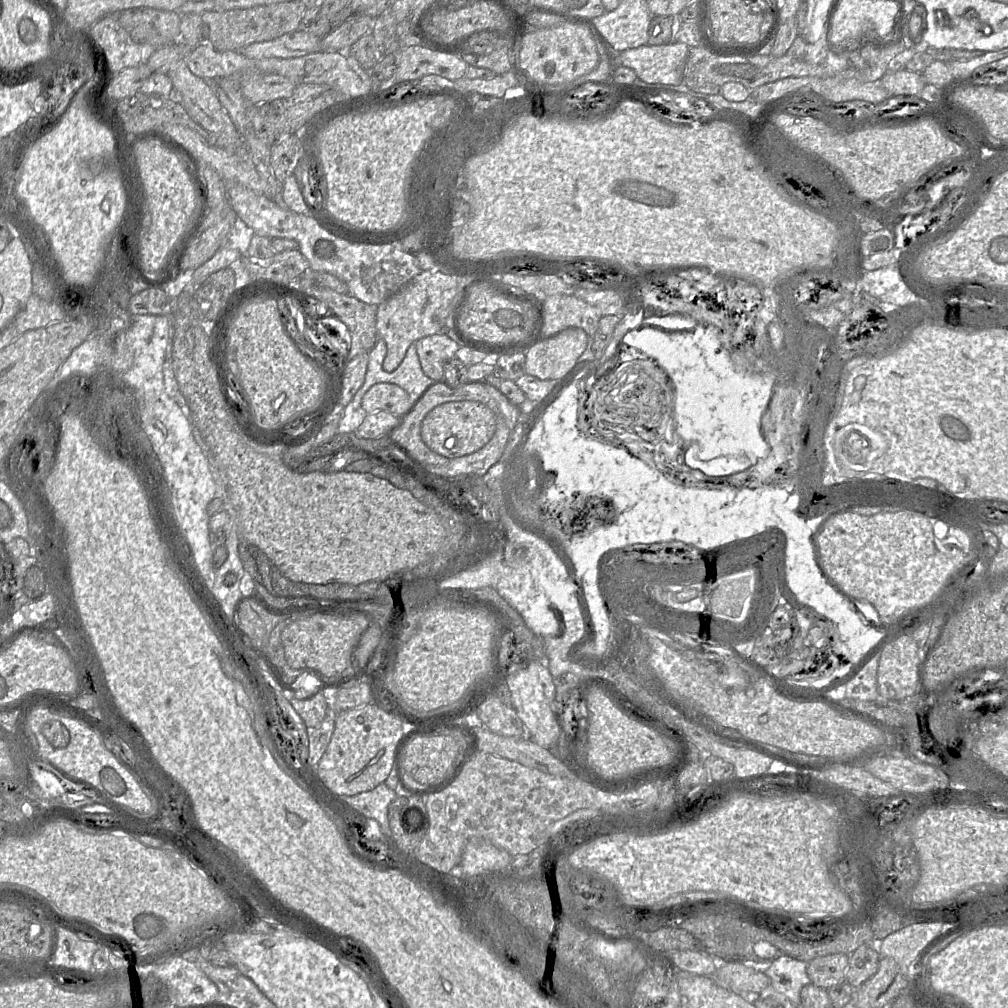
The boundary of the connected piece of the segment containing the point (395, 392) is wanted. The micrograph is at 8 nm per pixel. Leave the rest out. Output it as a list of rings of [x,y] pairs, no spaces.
[[[393,383],[374,384],[364,394],[361,402],[366,413],[387,411],[396,416],[404,416],[415,403],[404,389]]]

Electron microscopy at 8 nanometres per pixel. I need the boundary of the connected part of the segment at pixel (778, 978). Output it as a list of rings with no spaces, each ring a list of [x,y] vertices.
[[[781,956],[772,962],[750,966],[765,973],[775,991],[786,996],[793,1004],[800,1004],[801,989],[811,983],[807,975],[807,964],[790,956]]]

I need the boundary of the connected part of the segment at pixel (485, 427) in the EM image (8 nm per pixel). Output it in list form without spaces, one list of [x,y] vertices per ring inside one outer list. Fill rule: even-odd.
[[[476,401],[447,402],[434,407],[421,423],[421,438],[435,453],[444,457],[460,457],[484,447],[494,435],[496,417],[486,405]]]

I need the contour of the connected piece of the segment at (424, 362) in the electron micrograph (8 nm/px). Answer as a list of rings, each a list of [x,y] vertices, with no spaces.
[[[446,332],[422,337],[415,345],[423,372],[435,382],[443,380],[445,364],[460,348],[457,340],[451,339]]]

